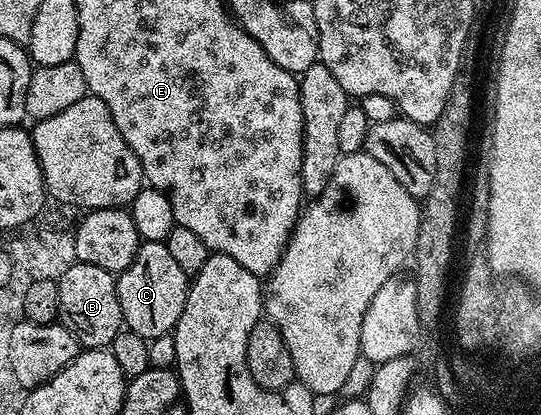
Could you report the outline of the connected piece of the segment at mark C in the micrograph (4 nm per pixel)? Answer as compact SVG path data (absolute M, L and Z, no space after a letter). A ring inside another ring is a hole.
M142 242L135 253L135 261L116 276L119 309L124 326L151 340L170 334L183 313L183 305L189 296L190 276L167 253L164 243Z

